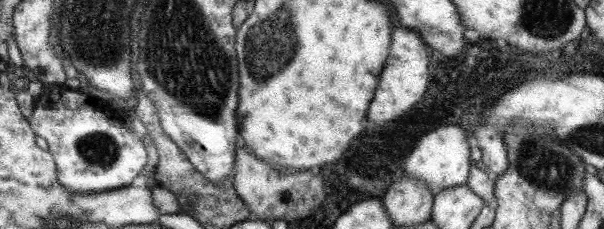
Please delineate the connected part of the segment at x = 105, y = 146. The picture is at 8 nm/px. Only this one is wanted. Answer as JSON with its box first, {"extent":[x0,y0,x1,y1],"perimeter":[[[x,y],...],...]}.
{"extent":[26,85,147,192],"perimeter":[[[51,85],[43,90],[35,100],[35,109],[26,119],[33,126],[35,134],[45,139],[47,151],[55,164],[57,182],[67,192],[106,192],[107,190],[126,188],[133,177],[141,173],[147,161],[144,138],[129,130],[123,123],[123,117],[112,107],[88,94],[70,90],[63,85]]]}

